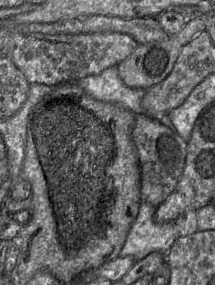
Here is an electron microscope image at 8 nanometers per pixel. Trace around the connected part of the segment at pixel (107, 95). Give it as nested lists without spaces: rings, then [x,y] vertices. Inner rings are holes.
[[[117,66],[109,67],[97,75],[75,82],[94,99],[117,104],[136,115],[145,114],[142,99],[146,90],[128,87],[121,80]]]

